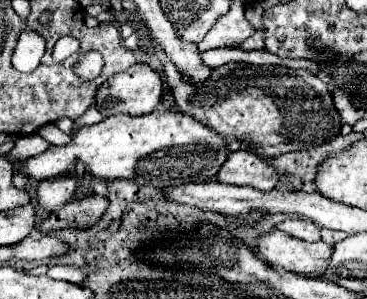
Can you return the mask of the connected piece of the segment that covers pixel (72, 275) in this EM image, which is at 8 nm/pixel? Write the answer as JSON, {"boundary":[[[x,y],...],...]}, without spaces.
{"boundary":[[[49,265],[47,271],[49,279],[61,279],[61,281],[69,281],[69,283],[81,283],[85,279],[85,273],[81,269],[75,267],[67,267],[67,265]]]}

